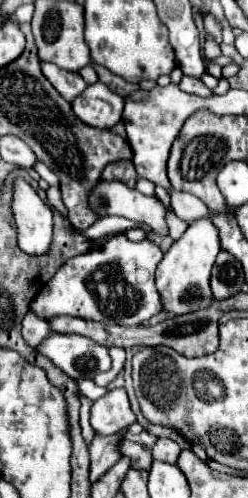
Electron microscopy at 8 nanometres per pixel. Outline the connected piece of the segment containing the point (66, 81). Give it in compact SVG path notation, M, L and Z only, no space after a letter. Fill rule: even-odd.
M42 63L42 73L68 103L72 103L86 89L86 83L84 83L84 79L80 79L78 73L64 71L64 69L56 67L54 63Z

